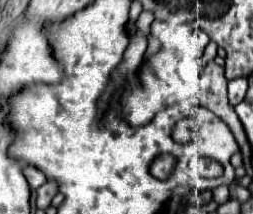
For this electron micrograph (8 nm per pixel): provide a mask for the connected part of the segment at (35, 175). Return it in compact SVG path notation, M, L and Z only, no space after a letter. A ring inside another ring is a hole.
M27 166L27 168L23 168L23 172L25 172L25 178L29 180L29 186L31 186L33 190L37 190L41 184L47 182L45 174L43 174L39 168L35 168L35 166Z

